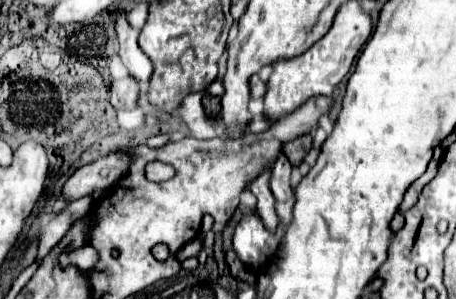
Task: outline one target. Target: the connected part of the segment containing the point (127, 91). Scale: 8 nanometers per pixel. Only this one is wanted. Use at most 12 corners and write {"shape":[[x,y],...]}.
{"shape":[[126,77],[112,83],[114,109],[134,109],[140,85]]}

